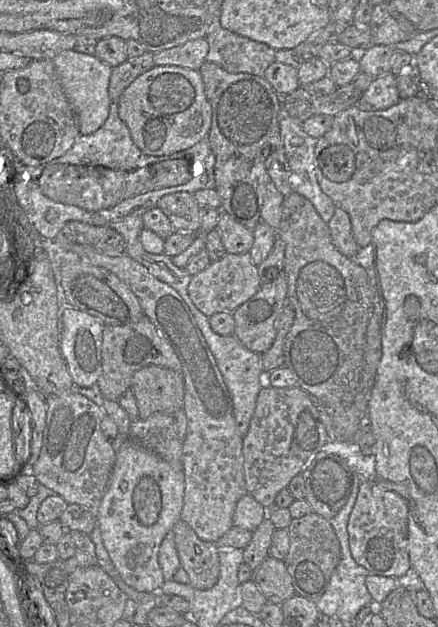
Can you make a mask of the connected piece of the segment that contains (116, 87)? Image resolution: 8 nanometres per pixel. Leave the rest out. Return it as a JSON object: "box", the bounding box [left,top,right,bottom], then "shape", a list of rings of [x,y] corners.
{"box":[108,52,154,103],"shape":[[[145,52],[136,58],[128,58],[111,71],[108,96],[110,102],[118,103],[125,89],[141,74],[154,67],[153,53]]]}

